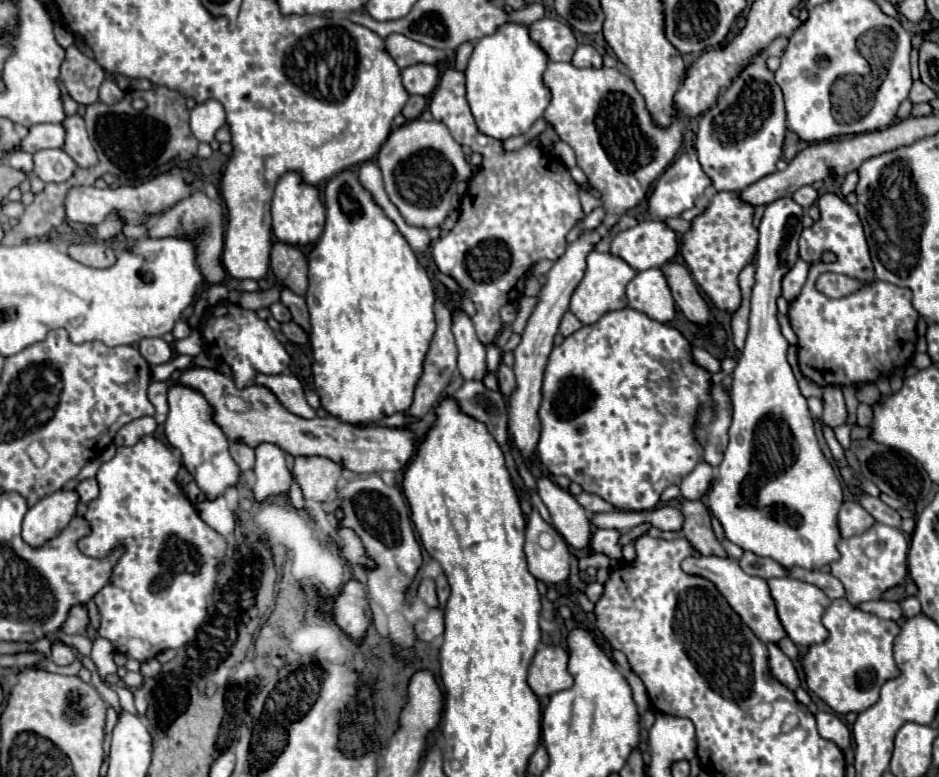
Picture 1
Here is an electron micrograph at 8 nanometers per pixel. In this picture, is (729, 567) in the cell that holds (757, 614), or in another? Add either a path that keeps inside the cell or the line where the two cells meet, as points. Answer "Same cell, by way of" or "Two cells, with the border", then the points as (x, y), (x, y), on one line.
Same cell, by way of (757, 608), (746, 589)

